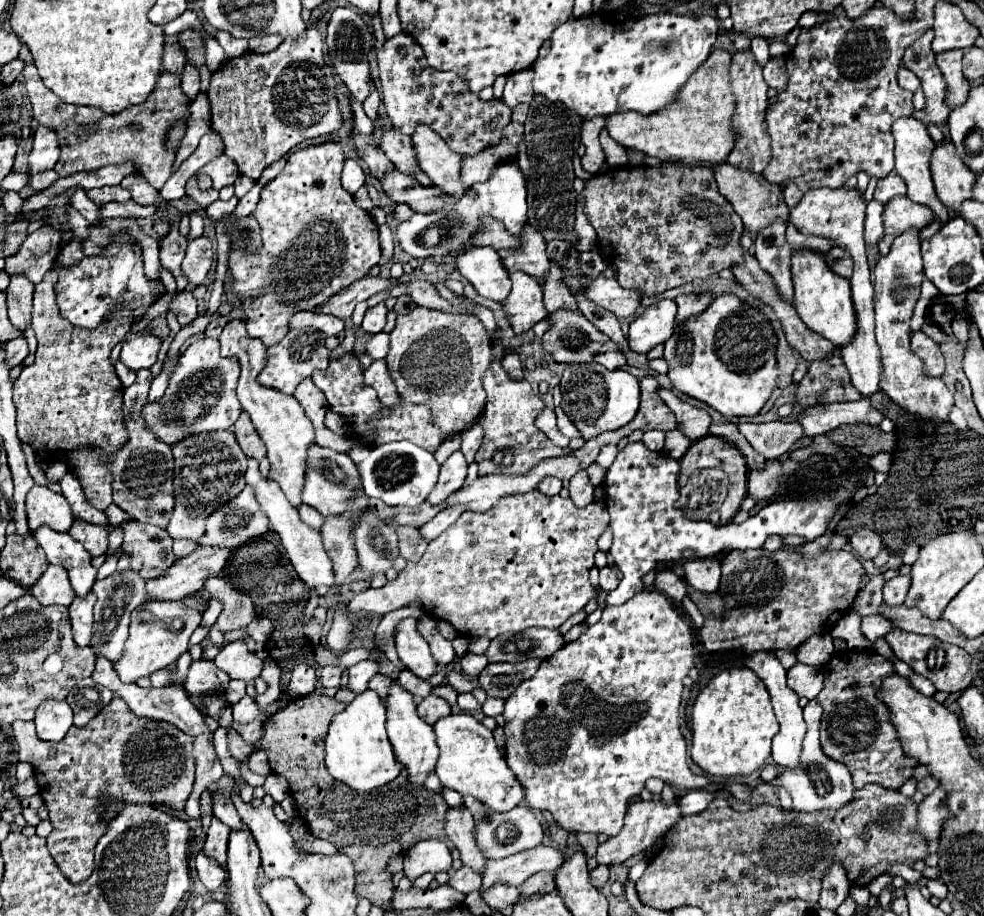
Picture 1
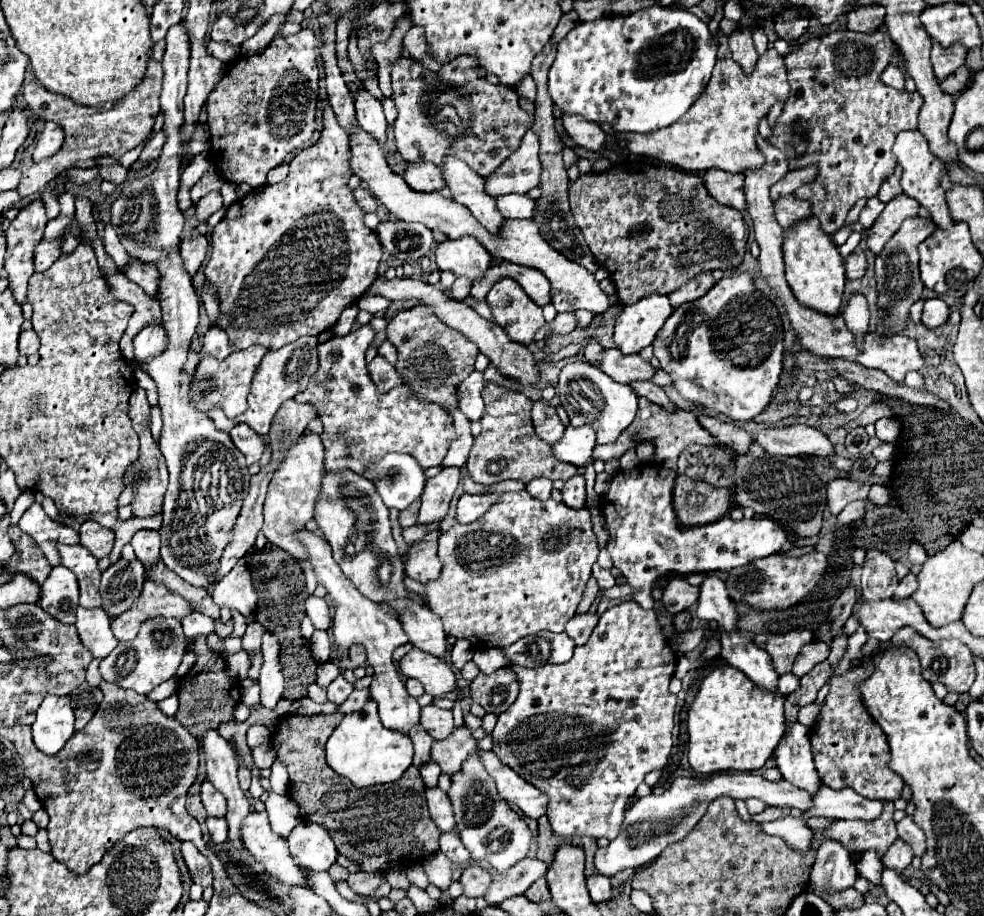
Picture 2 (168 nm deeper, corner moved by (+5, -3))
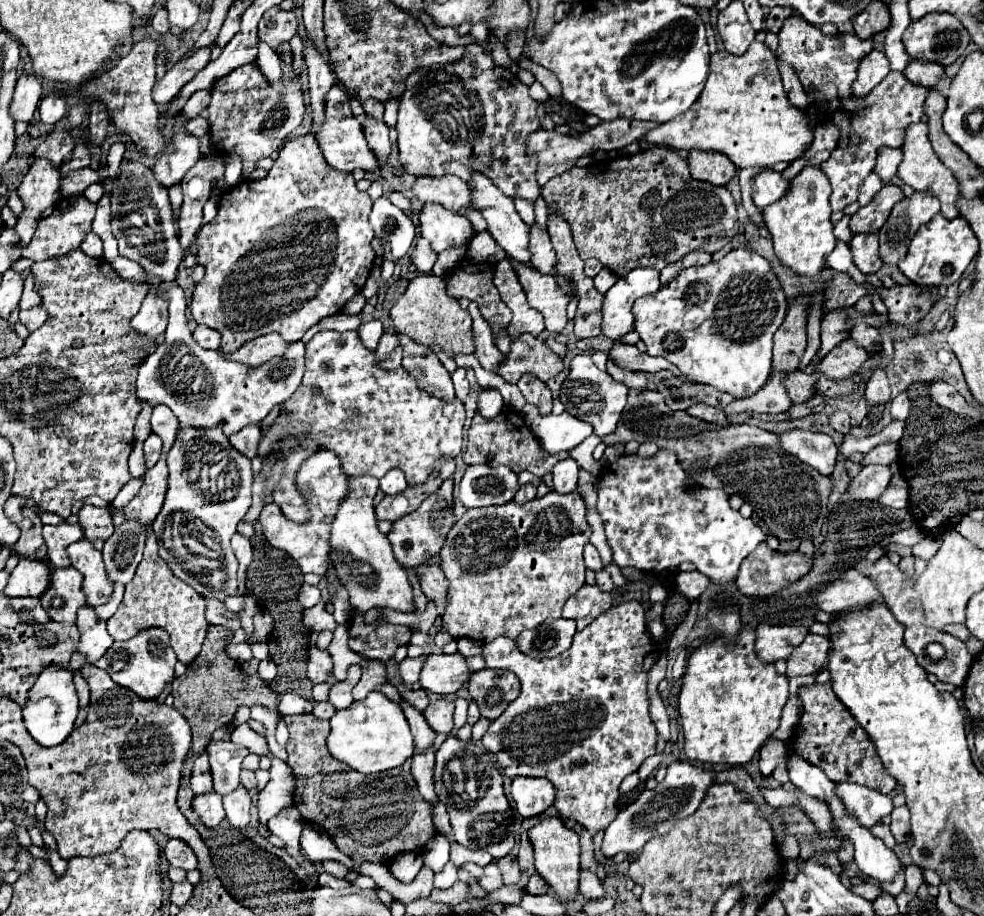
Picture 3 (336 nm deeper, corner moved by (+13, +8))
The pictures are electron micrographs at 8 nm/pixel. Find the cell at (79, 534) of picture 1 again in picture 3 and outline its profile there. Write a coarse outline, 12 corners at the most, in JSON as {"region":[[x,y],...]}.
{"region":[[84,505],[78,523],[88,541],[114,533],[110,513]]}

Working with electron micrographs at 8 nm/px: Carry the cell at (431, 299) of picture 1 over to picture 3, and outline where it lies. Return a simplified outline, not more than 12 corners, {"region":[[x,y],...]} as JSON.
{"region":[[522,333],[512,339],[498,375],[516,383],[532,373],[546,381],[562,359],[544,341]]}

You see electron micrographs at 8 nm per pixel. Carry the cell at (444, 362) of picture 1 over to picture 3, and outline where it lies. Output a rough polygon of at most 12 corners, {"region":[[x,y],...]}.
{"region":[[410,279],[396,333],[452,359],[474,353],[472,317],[444,279]]}

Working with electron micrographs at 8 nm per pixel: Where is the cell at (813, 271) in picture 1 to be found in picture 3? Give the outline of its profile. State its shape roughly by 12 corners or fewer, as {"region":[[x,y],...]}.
{"region":[[802,169],[768,205],[782,265],[802,277],[826,269],[836,247],[830,183]]}

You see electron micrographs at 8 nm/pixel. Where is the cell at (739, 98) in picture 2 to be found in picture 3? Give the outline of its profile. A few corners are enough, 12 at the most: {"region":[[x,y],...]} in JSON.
{"region":[[716,51],[690,111],[650,145],[718,151],[738,169],[812,143],[776,55]]}

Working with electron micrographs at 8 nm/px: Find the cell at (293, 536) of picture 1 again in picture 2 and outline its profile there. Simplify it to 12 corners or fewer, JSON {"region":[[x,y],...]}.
{"region":[[306,530],[320,584],[336,602],[334,648],[366,648],[382,724],[408,732],[420,704],[392,659],[408,642],[398,618],[354,588]]}

